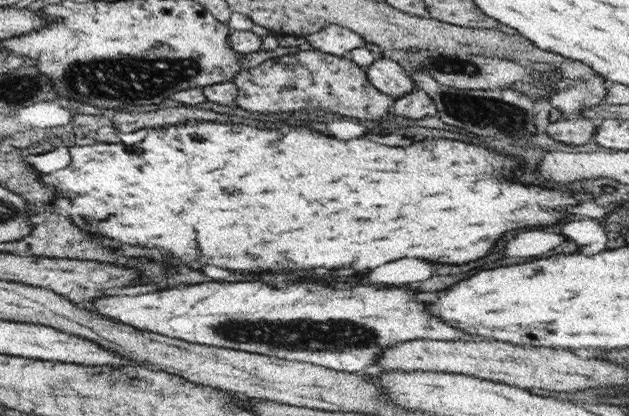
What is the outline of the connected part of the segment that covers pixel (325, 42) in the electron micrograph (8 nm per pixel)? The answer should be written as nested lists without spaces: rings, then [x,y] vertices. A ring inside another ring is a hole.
[[[330,24],[318,32],[304,37],[307,44],[313,49],[330,54],[331,56],[341,57],[343,52],[349,52],[354,48],[364,46],[363,38],[353,33],[347,28]]]

